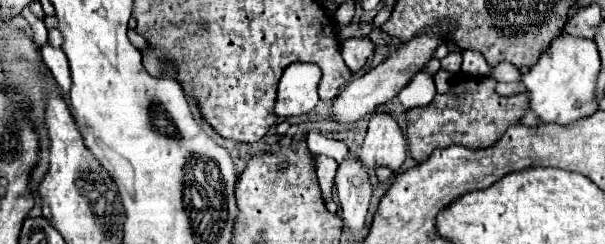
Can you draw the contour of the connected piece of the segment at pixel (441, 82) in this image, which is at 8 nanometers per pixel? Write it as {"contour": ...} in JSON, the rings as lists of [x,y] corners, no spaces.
{"contour":[[[440,70],[440,72],[434,74],[434,80],[436,80],[436,90],[438,90],[438,94],[442,94],[442,92],[448,92],[448,88],[450,88],[450,80],[452,80],[452,74]]]}

